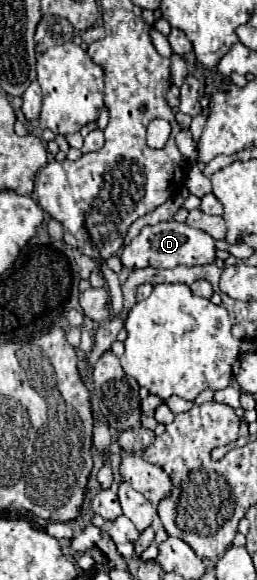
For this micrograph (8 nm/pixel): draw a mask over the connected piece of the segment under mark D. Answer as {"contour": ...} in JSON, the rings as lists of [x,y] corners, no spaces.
{"contour":[[[163,221],[153,227],[145,225],[141,233],[121,249],[119,259],[121,259],[121,265],[127,267],[129,271],[145,269],[145,267],[173,269],[177,265],[207,265],[215,261],[215,245],[205,231],[193,229],[177,221]]]}

